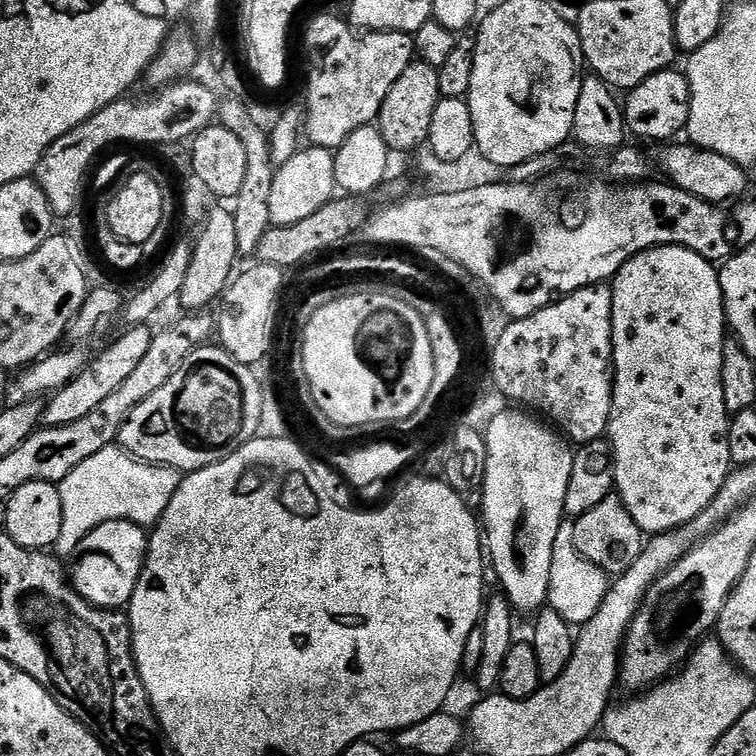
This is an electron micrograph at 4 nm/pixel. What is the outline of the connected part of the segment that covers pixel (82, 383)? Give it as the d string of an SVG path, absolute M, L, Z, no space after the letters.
M138 324L129 327L129 332L124 332L113 344L108 344L100 353L89 359L88 365L75 376L66 386L57 388L54 395L45 403L42 408L42 424L45 428L57 428L58 426L70 426L70 422L78 422L94 410L94 406L104 401L108 395L114 394L126 377L142 363L146 350L150 350L150 342L154 335L153 329L148 324Z

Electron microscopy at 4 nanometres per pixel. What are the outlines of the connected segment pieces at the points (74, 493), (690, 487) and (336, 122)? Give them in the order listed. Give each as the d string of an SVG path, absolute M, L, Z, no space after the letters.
M119 446L98 450L98 454L86 458L82 466L74 466L58 485L62 524L55 547L60 548L59 555L71 557L82 538L102 522L129 520L141 526L155 525L166 510L168 500L174 498L181 479L176 469L145 464Z
M669 246L667 248L648 248L645 252L638 253L634 258L630 258L616 273L611 281L612 289L612 405L610 406L610 418L608 419L608 430L606 433L606 443L610 449L612 457L612 478L614 481L615 491L620 497L620 501L626 506L626 510L630 510L630 518L634 518L634 522L645 534L659 534L661 532L669 532L675 528L681 528L683 524L688 524L698 514L702 514L702 510L706 510L706 506L710 506L710 502L720 492L720 488L724 485L724 480L728 476L730 469L733 467L731 454L728 450L728 426L730 414L726 410L726 402L722 398L722 354L724 353L724 345L726 343L726 317L724 314L724 299L722 298L722 286L720 285L719 271L714 267L713 261L704 260L698 254L694 254L685 248Z
M324 14L313 20L304 36L309 64L304 134L313 147L338 149L354 130L371 125L379 117L382 102L394 82L415 61L411 33L355 34L360 35L346 20Z

